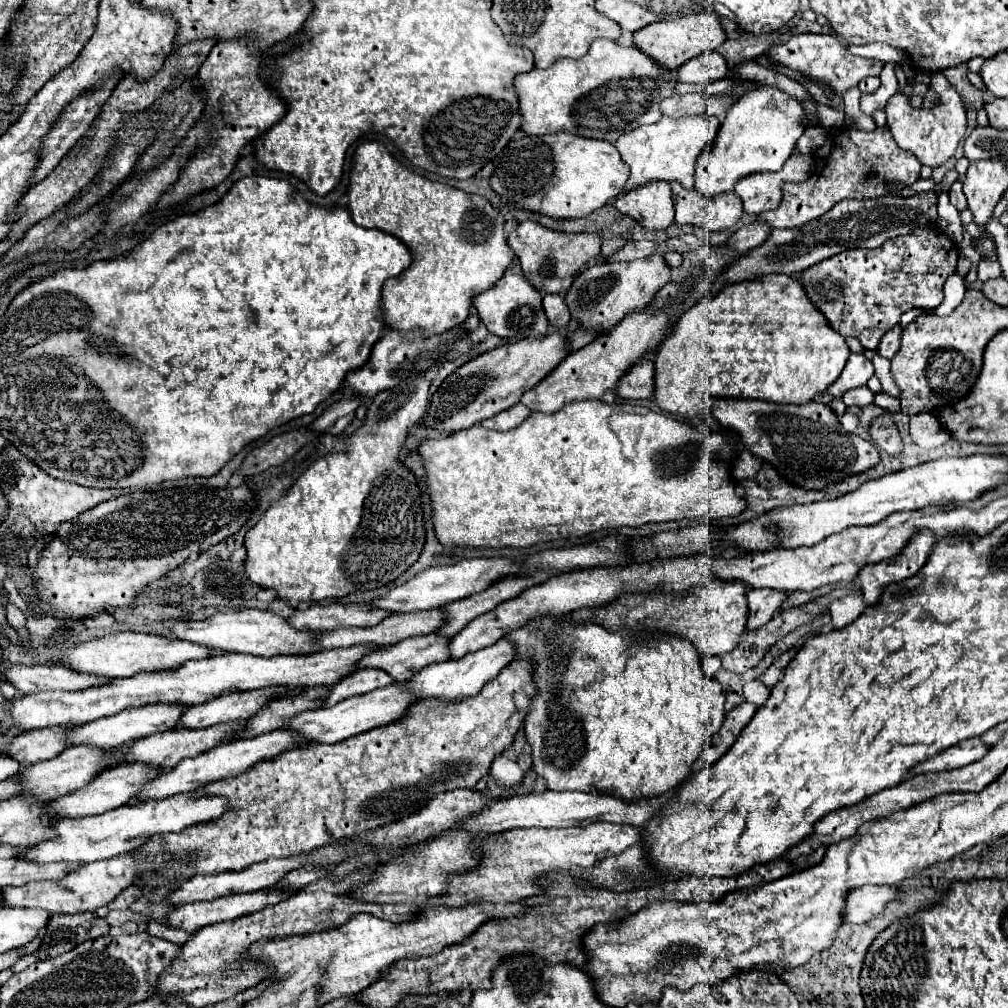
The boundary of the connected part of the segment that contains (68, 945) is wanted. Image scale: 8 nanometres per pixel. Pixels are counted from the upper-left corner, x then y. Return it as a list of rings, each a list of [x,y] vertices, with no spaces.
[[[91,911],[75,915],[53,915],[45,929],[43,945],[39,947],[39,959],[67,953],[87,939],[97,939],[109,933],[109,929],[109,923]]]

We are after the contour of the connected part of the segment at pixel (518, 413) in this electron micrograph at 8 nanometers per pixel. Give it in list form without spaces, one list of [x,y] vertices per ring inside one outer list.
[[[517,403],[493,417],[481,421],[481,425],[487,429],[493,429],[493,431],[509,431],[509,429],[515,429],[517,425],[521,425],[529,415],[531,415],[531,411],[523,403]]]

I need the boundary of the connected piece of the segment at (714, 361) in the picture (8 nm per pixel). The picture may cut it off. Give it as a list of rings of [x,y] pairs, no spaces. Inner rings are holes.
[[[769,275],[765,281],[745,281],[737,285],[727,285],[713,297],[705,297],[697,301],[691,309],[687,309],[675,323],[673,331],[667,335],[667,339],[661,343],[657,357],[655,357],[655,391],[653,391],[653,401],[657,407],[661,407],[667,413],[681,415],[681,417],[711,417],[711,407],[715,399],[759,399],[759,401],[769,401],[769,403],[809,403],[815,395],[823,393],[839,375],[841,369],[845,367],[847,357],[851,355],[849,347],[845,345],[845,339],[829,329],[825,317],[813,309],[811,301],[805,297],[805,291],[801,289],[801,283],[795,277],[785,277],[785,275]]]

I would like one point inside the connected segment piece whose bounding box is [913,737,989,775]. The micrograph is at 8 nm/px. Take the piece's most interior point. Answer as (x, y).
(970, 750)

